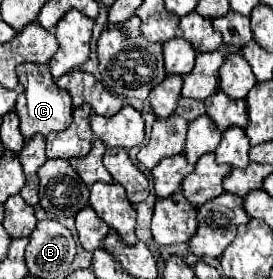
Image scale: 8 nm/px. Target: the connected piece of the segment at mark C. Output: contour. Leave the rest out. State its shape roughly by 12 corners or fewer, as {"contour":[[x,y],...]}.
{"contour":[[48,65],[16,67],[24,139],[68,129],[72,99]]}

